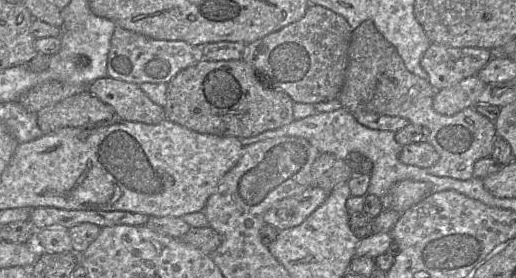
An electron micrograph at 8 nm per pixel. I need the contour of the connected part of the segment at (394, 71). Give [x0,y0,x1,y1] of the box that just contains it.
[337,21,497,180]

